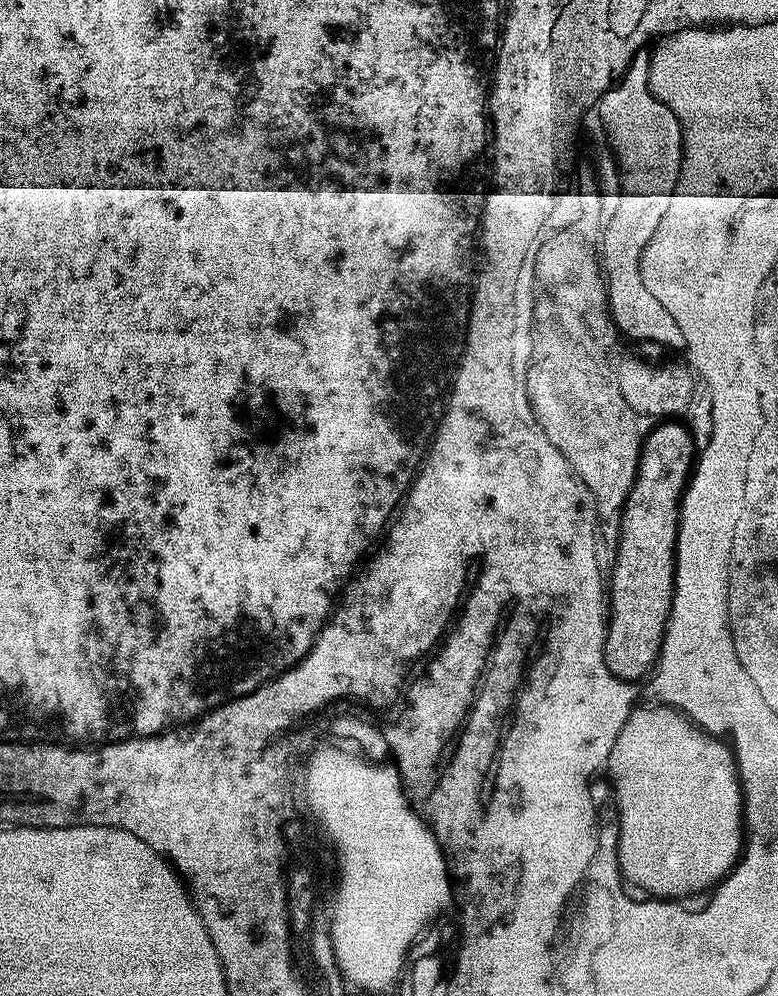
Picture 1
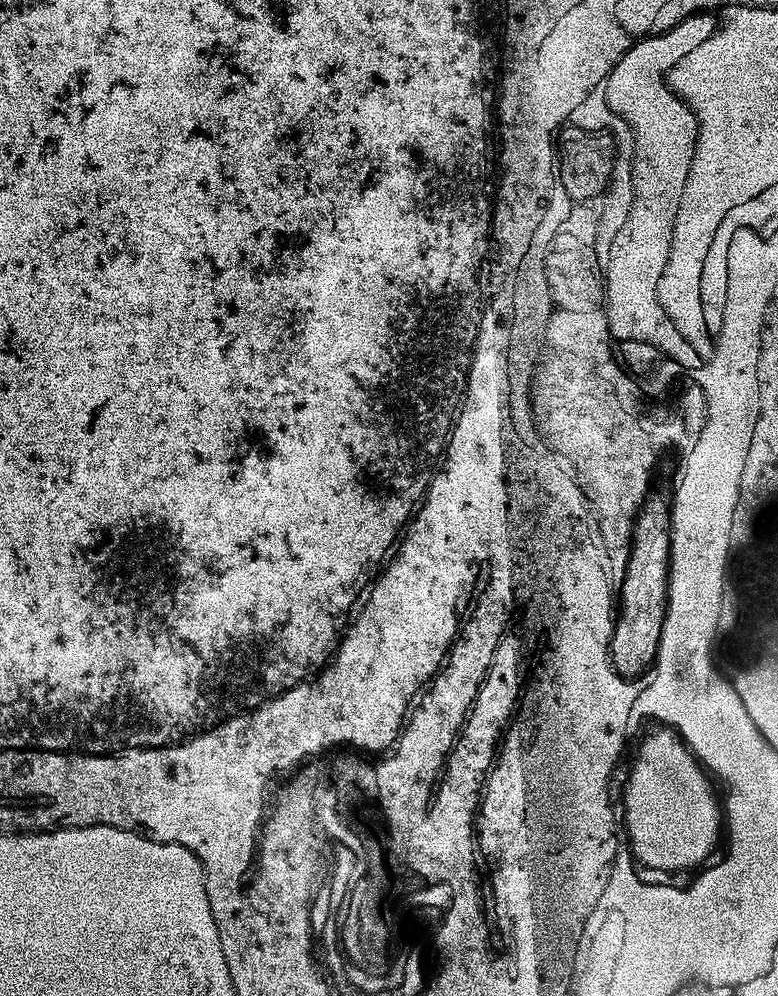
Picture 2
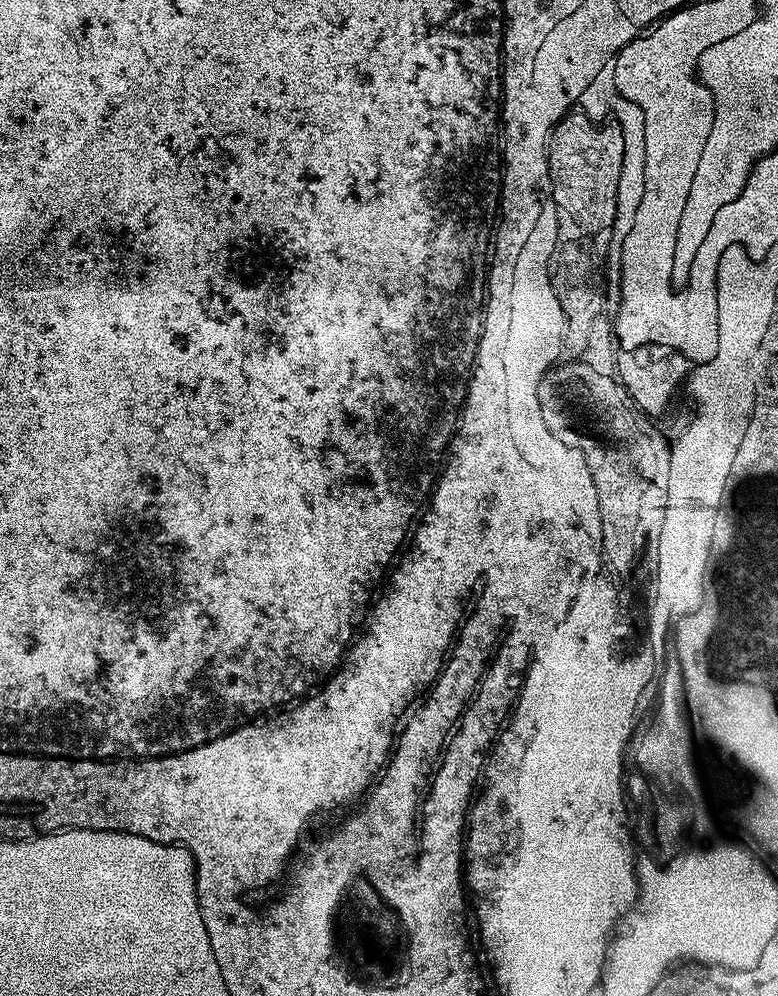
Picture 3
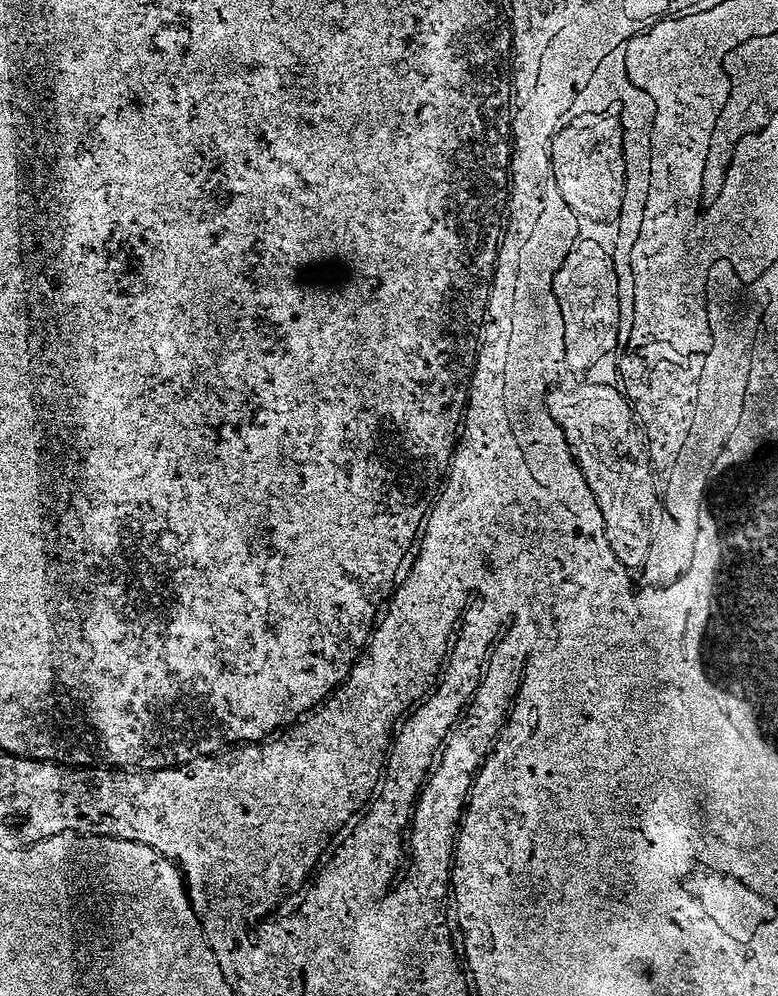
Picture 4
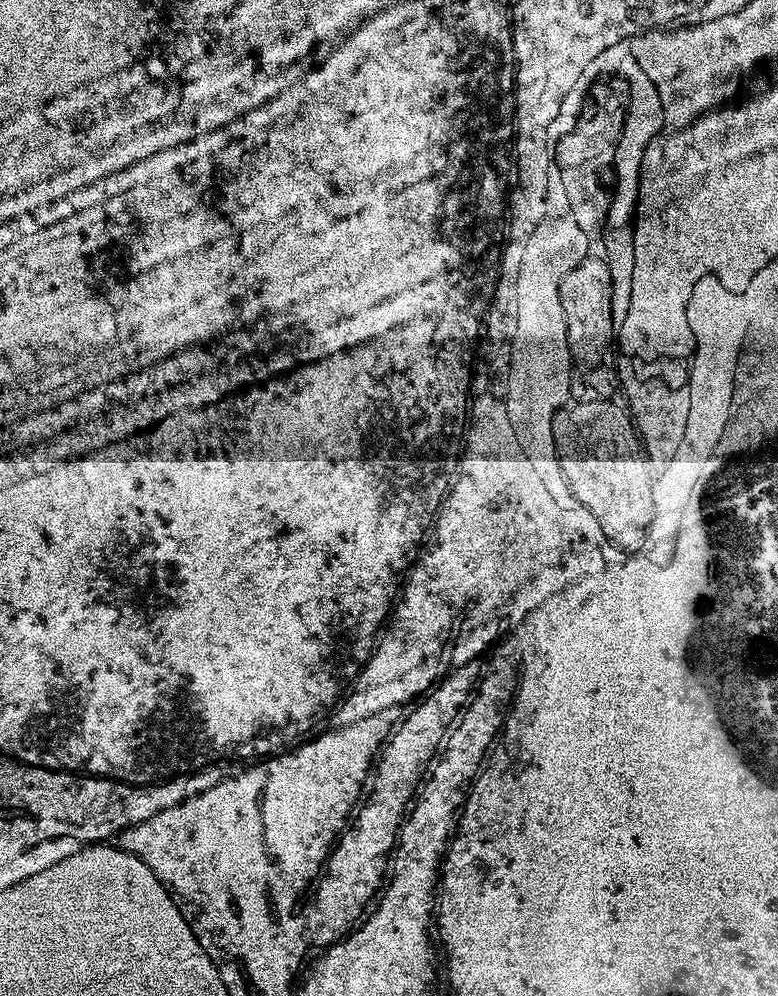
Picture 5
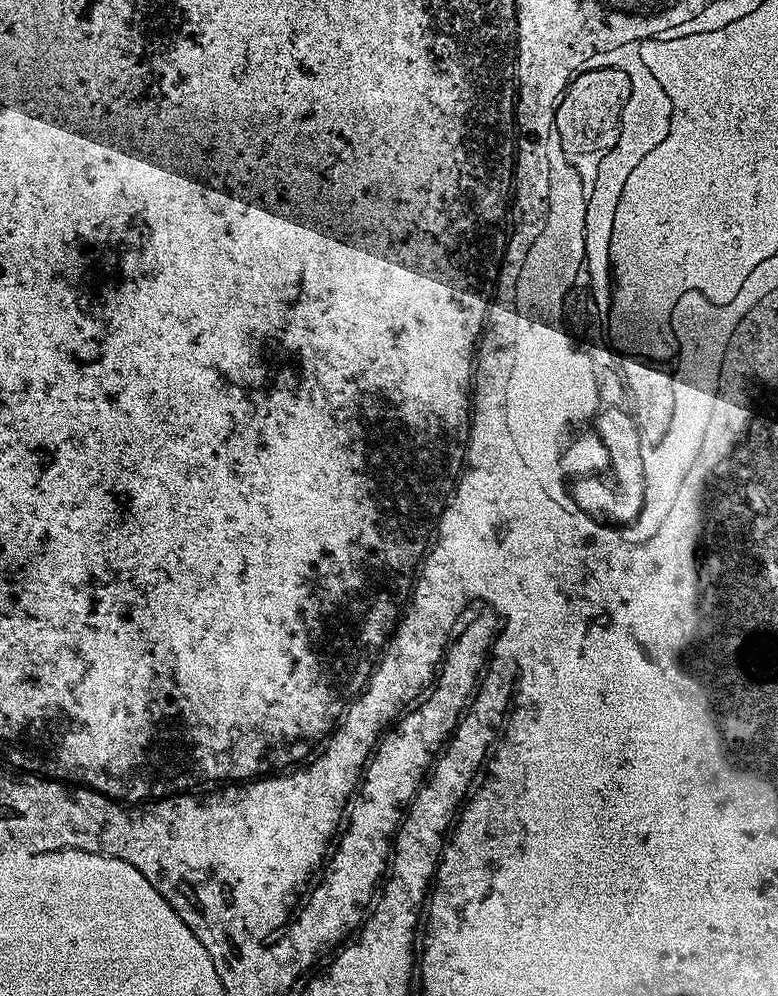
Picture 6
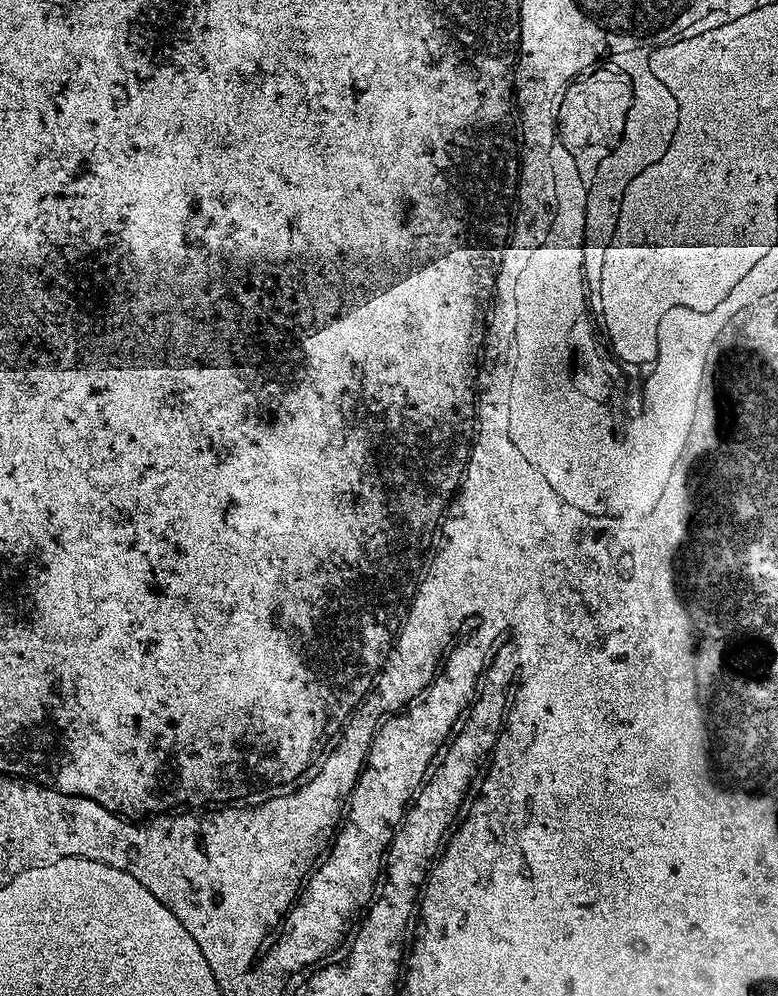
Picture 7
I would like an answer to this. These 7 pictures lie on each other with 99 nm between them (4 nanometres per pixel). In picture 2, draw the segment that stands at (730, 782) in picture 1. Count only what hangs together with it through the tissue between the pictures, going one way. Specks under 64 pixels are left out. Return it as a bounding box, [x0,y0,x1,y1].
[622,727,722,873]

